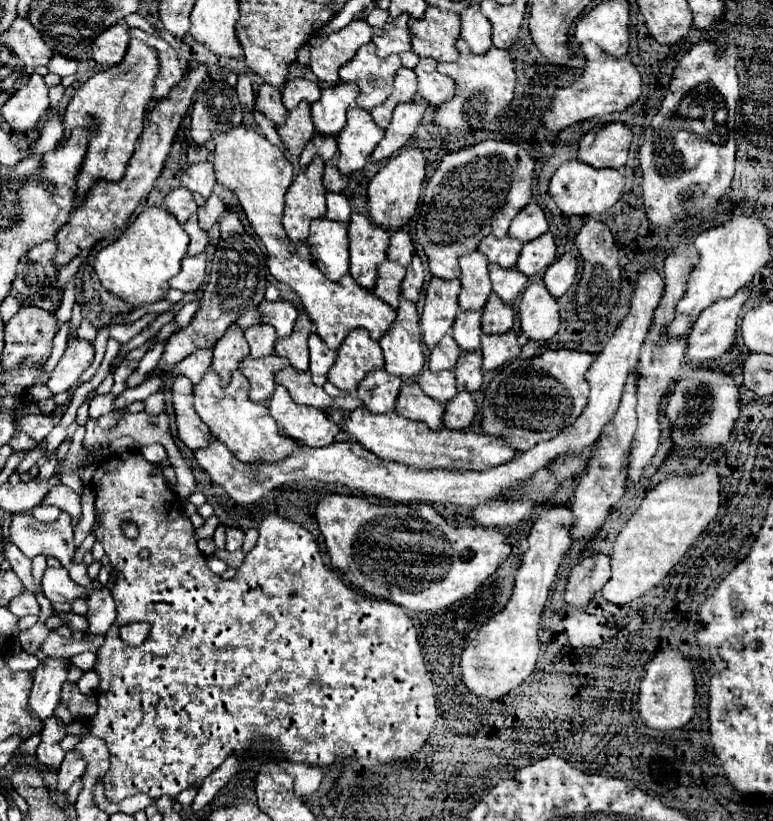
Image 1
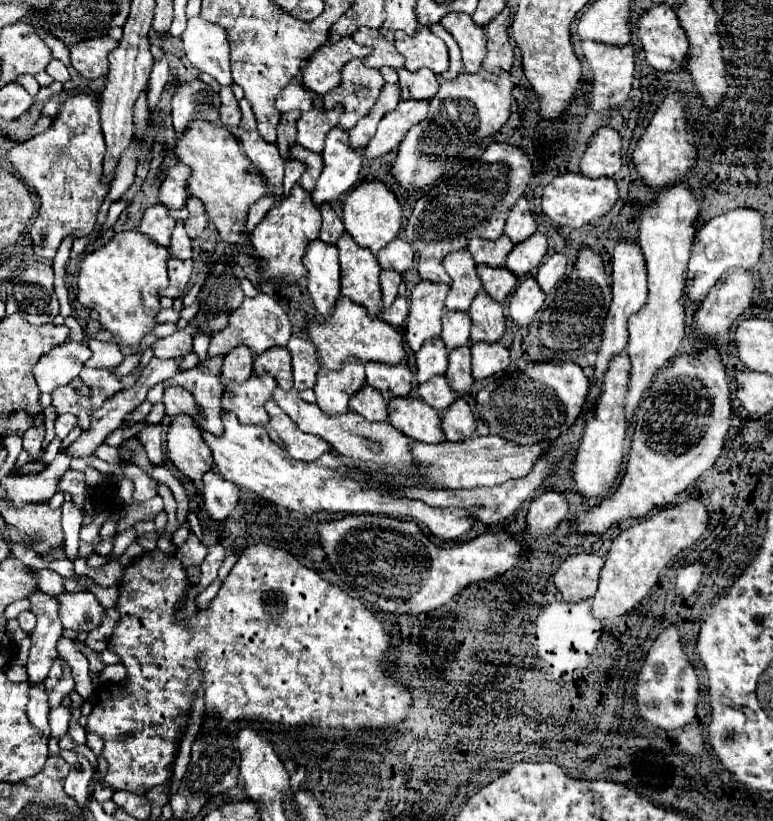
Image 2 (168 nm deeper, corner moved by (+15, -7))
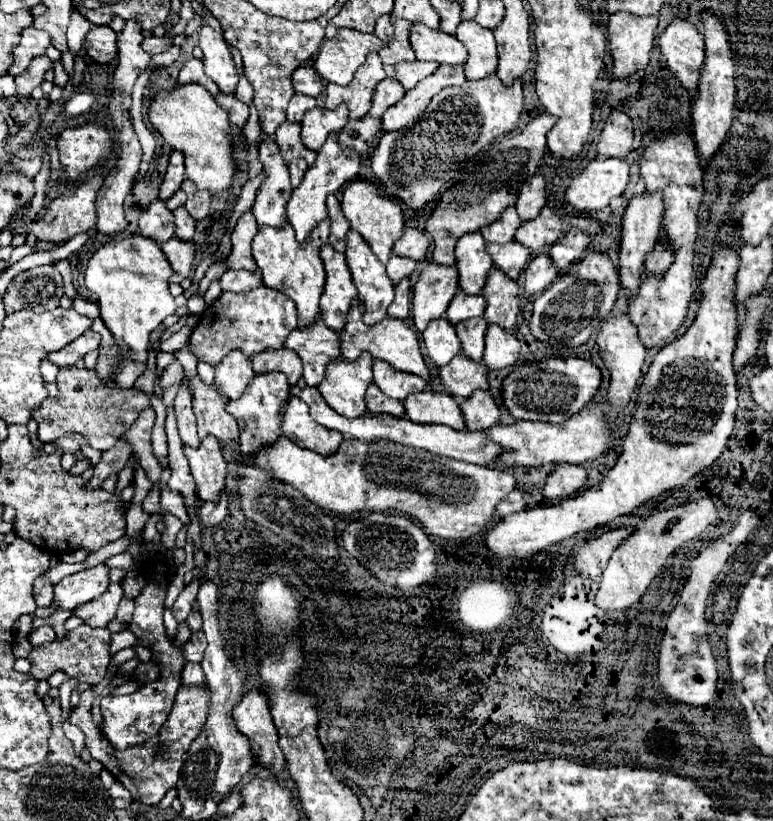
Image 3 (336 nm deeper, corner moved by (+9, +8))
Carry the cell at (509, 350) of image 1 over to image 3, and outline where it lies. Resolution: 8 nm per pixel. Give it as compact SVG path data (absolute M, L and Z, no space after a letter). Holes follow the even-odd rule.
M491 324L485 334L485 354L483 362L491 370L513 366L519 358L519 340L507 334L503 328Z

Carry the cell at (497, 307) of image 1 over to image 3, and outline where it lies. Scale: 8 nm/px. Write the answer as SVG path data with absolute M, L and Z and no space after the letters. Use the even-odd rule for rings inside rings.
M493 266L487 274L487 282L485 282L485 288L481 294L487 300L487 308L485 308L483 316L489 324L497 324L505 330L509 330L517 324L519 286L515 280L511 282L507 276L503 276L503 272L499 272Z

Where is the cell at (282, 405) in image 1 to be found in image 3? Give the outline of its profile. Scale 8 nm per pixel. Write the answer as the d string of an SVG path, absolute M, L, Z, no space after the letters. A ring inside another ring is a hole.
M291 396L287 400L281 430L289 440L299 444L301 448L315 450L317 454L325 454L325 456L329 452L337 452L339 444L343 442L343 436L339 432L323 428L321 424L311 420L307 404L297 396Z

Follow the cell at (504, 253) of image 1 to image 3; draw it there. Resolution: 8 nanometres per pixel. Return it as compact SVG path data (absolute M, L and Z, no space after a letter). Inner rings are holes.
M509 208L507 212L503 212L503 216L495 224L481 228L481 236L485 238L485 242L491 242L491 244L507 244L513 240L519 226L521 226L521 220L515 208Z

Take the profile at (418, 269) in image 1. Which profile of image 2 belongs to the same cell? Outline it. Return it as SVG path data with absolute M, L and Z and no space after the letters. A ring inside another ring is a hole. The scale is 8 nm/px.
M401 285L401 295L393 301L393 305L389 309L385 309L381 313L381 319L393 327L401 327L405 317L407 317L409 305L407 305L407 297L405 297L405 285Z

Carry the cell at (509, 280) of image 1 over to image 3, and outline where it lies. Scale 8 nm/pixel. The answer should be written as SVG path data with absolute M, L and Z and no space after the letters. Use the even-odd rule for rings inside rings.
M515 240L511 244L487 244L487 252L493 258L493 264L503 274L507 274L511 280L519 278L519 274L523 272L527 260L531 258L527 248L523 248Z

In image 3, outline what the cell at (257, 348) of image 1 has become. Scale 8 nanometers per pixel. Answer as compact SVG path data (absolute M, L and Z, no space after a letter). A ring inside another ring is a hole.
M241 350L229 352L219 366L215 366L215 384L223 390L223 394L231 400L243 394L247 382L255 376L251 358L247 358Z

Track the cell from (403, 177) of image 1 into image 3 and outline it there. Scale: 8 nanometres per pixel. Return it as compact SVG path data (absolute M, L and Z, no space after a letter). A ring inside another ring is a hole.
M353 180L343 190L341 208L343 208L345 216L347 216L347 220L351 222L351 228L357 230L367 240L367 244L371 246L371 250L375 252L375 256L383 264L387 264L387 260L391 256L391 248L393 248L395 240L403 234L403 226L405 226L403 208L399 204L399 200L395 196L383 194L383 190L379 188L379 184L375 184L375 182Z

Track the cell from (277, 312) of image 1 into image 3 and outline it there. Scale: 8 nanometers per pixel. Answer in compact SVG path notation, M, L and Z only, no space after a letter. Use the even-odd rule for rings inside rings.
M259 286L249 292L223 292L201 316L199 326L193 330L189 344L199 360L219 364L233 348L239 348L249 358L267 348L283 348L289 332L297 328L295 302L283 292L267 286Z

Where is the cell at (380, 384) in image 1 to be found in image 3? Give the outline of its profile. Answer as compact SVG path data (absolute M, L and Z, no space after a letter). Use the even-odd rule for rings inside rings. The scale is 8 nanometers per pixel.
M371 384L367 388L365 404L367 404L367 410L371 410L373 414L393 414L393 416L405 414L403 404L399 400L391 400L389 396L385 396L377 384Z

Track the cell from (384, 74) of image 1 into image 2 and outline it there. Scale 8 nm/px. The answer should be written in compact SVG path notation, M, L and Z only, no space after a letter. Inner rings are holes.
M353 59L341 71L341 85L323 97L323 105L325 109L341 105L343 117L339 127L349 131L361 117L369 113L381 93L383 83L385 81L377 69L369 69L361 59Z

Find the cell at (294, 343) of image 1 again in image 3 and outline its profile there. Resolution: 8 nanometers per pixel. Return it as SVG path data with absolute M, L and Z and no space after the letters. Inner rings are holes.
M287 348L259 352L251 358L251 364L255 372L273 372L273 370L283 372L289 384L297 384L297 380L301 378L301 360L295 352Z

